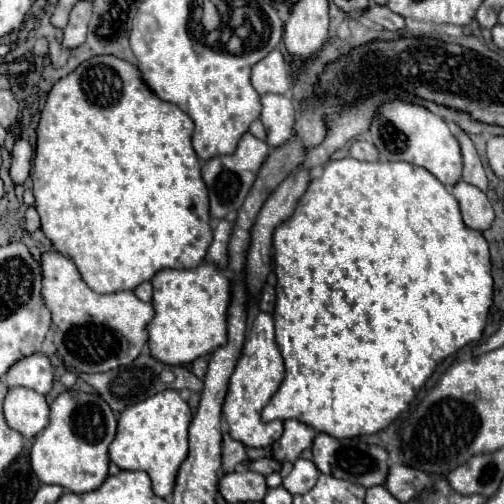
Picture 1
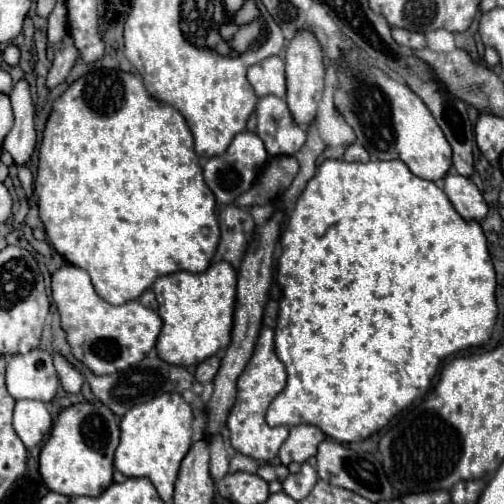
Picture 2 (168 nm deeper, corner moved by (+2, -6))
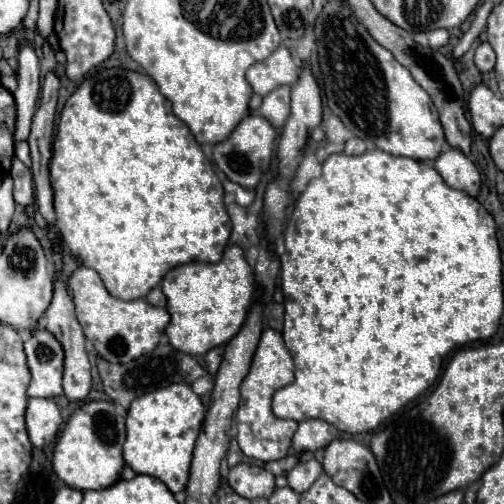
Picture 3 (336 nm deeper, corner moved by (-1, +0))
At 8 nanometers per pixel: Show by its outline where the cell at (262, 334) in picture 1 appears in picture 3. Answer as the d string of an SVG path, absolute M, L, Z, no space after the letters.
M266 328L262 332L260 344L256 348L252 368L240 386L242 398L240 398L240 406L236 412L236 428L238 428L236 440L238 440L240 450L248 458L270 462L270 460L280 460L288 454L290 440L292 440L292 434L296 432L298 424L294 420L276 418L272 414L270 404L272 404L274 392L280 390L282 386L290 384L292 380L294 380L294 364L292 364L292 356L288 354L288 350L282 342L282 334L272 328Z

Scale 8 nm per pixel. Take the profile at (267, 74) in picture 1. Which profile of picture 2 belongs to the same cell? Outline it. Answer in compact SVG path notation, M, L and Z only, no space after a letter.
M271 56L259 64L253 64L247 72L247 80L259 98L263 98L267 94L283 98L285 96L285 62L283 62L283 58Z

